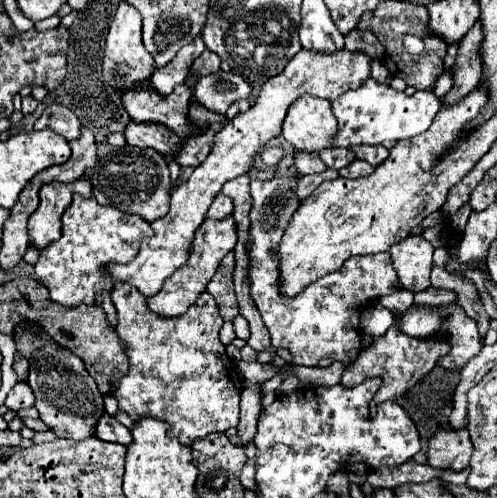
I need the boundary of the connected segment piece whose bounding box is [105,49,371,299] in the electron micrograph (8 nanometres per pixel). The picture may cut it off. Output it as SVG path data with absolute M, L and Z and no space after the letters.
M299 51L283 73L277 77L271 77L265 81L261 91L257 93L257 99L253 107L247 111L235 115L217 135L213 149L209 157L191 173L191 177L173 189L171 193L171 209L165 217L153 221L153 239L141 243L137 257L133 257L129 263L107 263L107 273L111 275L113 285L115 283L129 283L139 293L143 293L145 299L157 295L169 275L173 275L175 269L179 269L191 251L195 231L205 221L207 211L213 203L213 199L221 193L223 185L235 177L241 177L245 173L251 173L255 169L255 155L261 153L261 149L275 137L281 135L283 119L297 99L303 95L313 95L319 99L335 101L345 91L351 91L359 87L363 79L371 75L371 57L365 53L349 53L349 51L335 51L335 55L315 55L313 51Z

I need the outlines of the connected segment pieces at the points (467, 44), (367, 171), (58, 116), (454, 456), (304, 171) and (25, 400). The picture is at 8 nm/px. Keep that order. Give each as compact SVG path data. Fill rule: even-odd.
M477 23L469 35L459 43L457 61L453 67L453 87L451 91L441 99L443 105L455 105L465 95L469 95L481 79L481 59L479 59L479 45L481 45L481 23Z
M357 159L357 161L351 163L349 167L343 167L343 169L339 171L339 175L341 175L341 177L347 177L347 179L359 179L359 177L371 175L373 171L375 171L375 167L371 167L371 165L367 165L365 161Z
M61 103L49 105L43 111L43 115L39 117L39 121L35 123L35 129L51 129L51 131L63 135L67 141L73 141L73 139L81 137L81 123L79 123L79 119L75 117L75 113L71 113Z
M441 429L435 437L429 439L427 463L435 469L463 471L471 459L471 439L467 429Z
M297 151L295 155L295 167L299 175L311 175L311 173L323 173L327 167L319 159L319 155L303 155L303 151Z
M19 381L19 383L9 391L9 395L7 395L7 399L5 399L5 405L7 405L9 409L27 409L27 407L33 407L33 405L35 405L35 397L33 397L33 393L29 391L29 385Z

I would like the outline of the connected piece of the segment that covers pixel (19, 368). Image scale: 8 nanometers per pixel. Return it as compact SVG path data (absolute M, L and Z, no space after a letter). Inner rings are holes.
M19 351L15 355L15 363L13 363L13 369L15 373L19 375L19 379L27 379L27 369L29 369L29 359L23 357Z

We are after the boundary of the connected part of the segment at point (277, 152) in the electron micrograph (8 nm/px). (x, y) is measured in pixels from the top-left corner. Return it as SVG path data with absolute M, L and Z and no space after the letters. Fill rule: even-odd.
M265 147L265 151L261 153L261 161L265 165L269 165L269 167L275 167L281 157L283 157L283 149L281 147Z

